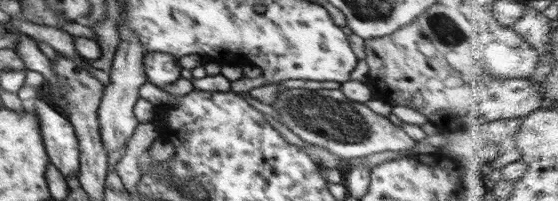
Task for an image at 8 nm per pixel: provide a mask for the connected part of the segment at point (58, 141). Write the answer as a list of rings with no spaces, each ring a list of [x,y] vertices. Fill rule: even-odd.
[[[35,99],[35,113],[48,157],[64,178],[79,173],[79,143],[72,122],[57,107]]]

